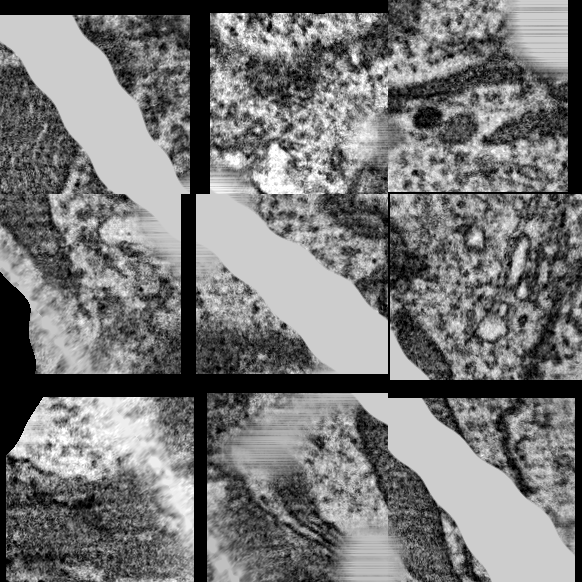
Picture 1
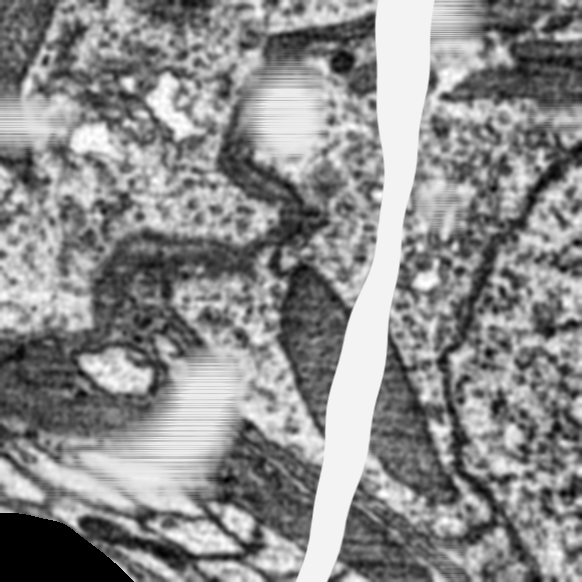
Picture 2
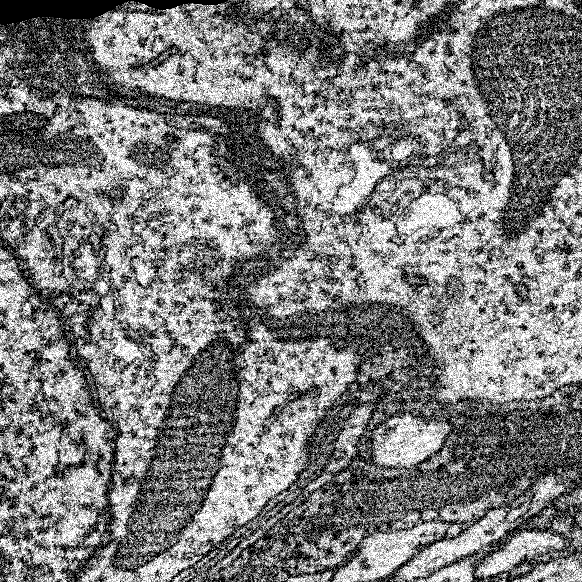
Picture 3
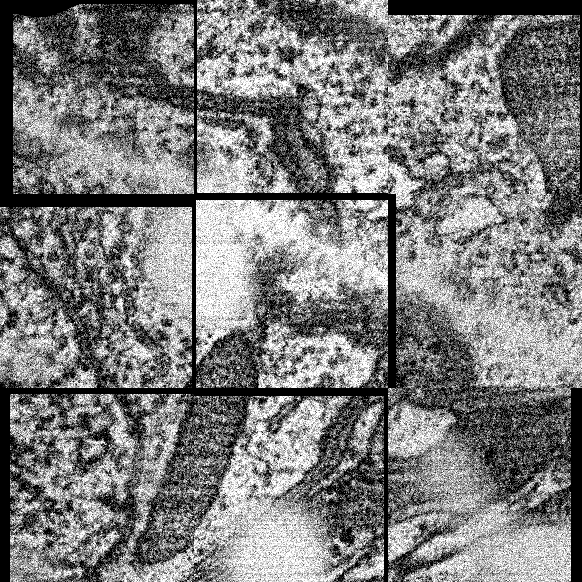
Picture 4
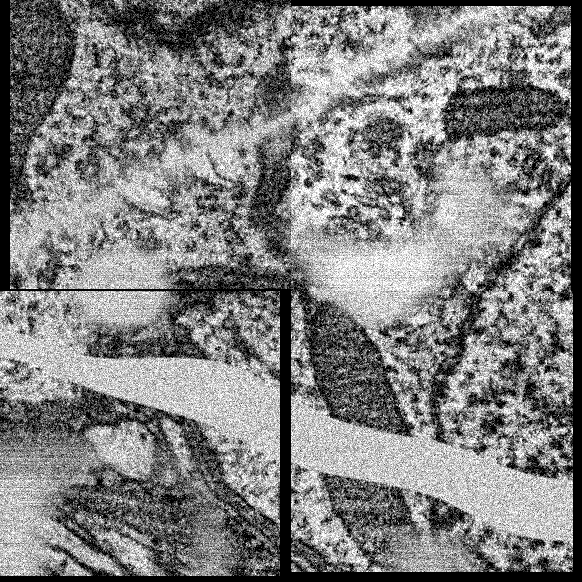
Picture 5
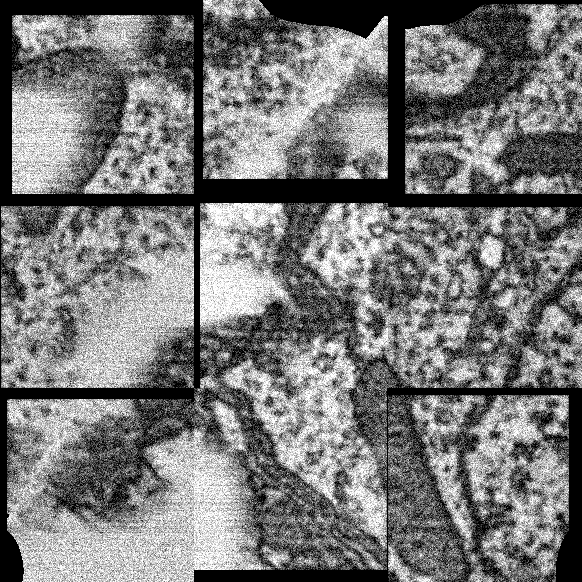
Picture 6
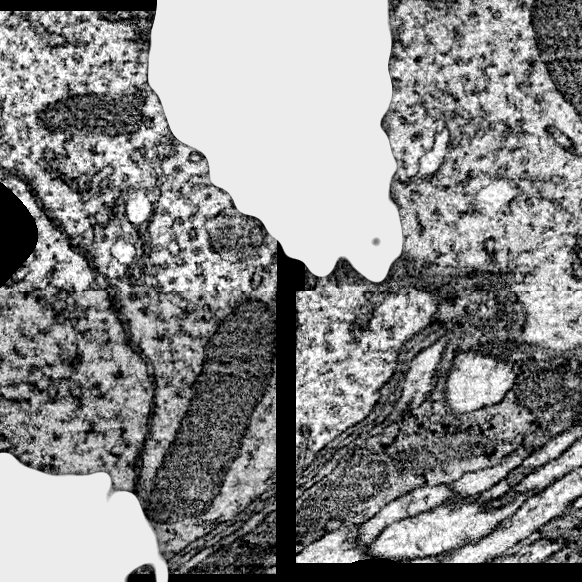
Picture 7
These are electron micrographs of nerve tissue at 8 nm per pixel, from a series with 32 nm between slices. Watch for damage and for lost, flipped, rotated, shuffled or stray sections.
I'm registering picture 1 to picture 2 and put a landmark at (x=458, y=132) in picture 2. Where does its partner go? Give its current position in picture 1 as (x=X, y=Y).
(x=506, y=173)

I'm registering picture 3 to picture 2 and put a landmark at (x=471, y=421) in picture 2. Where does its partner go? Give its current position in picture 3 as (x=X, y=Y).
(x=90, y=490)

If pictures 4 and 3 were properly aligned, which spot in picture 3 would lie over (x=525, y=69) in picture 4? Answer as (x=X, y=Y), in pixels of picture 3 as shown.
(x=492, y=51)

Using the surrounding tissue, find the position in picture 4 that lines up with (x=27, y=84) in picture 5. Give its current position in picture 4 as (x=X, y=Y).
(x=543, y=107)

